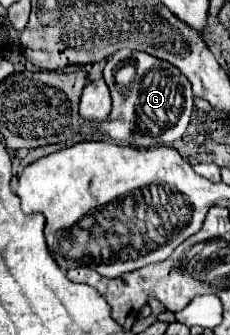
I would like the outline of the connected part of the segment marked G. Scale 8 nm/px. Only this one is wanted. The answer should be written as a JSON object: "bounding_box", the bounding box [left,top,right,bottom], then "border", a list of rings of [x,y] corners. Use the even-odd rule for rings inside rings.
{"bounding_box":[81,51,193,147],"border":[[[117,51],[107,59],[107,65],[103,69],[103,79],[113,97],[113,111],[107,123],[103,125],[81,121],[83,135],[87,133],[109,135],[113,141],[121,141],[133,147],[155,147],[155,145],[171,145],[185,133],[193,113],[191,83],[171,63],[151,57],[149,53],[143,53],[143,51]],[[127,63],[135,67],[135,77],[131,81],[129,91],[121,93],[117,89],[113,73]]]}

